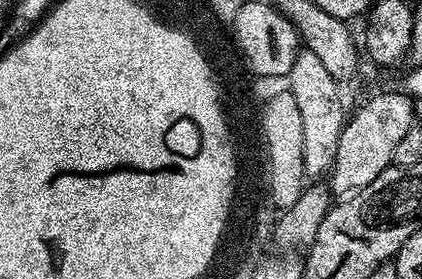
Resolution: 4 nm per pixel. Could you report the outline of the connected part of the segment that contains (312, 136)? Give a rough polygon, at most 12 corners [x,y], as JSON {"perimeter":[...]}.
{"perimeter":[[298,50],[287,82],[303,117],[305,178],[330,174],[347,120],[323,61]]}

